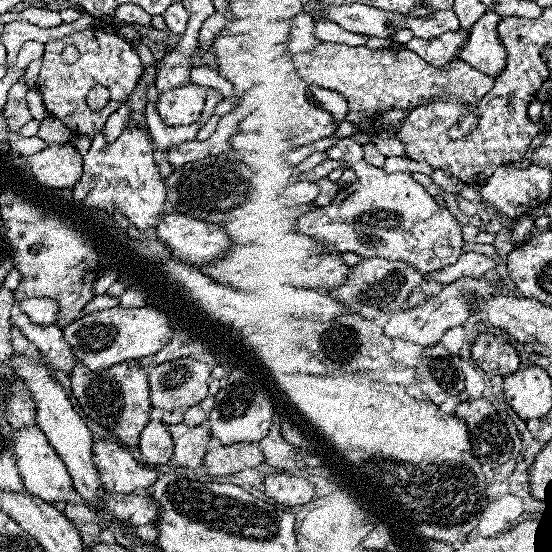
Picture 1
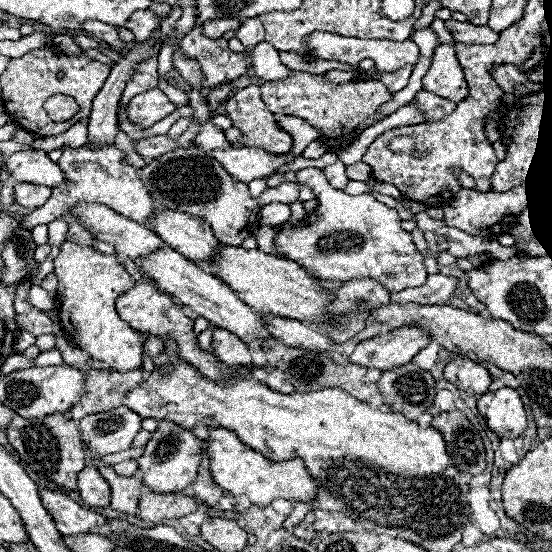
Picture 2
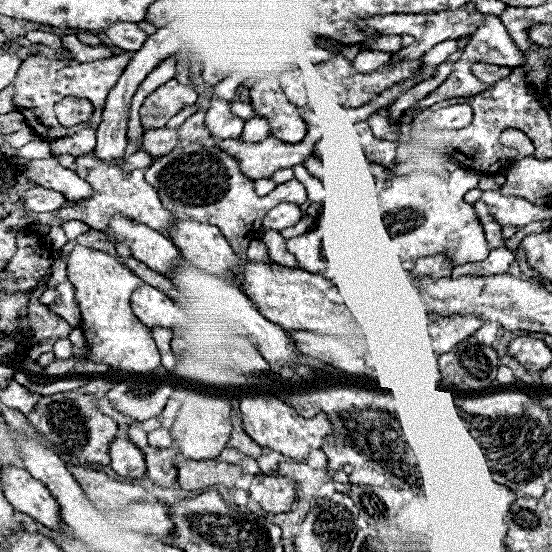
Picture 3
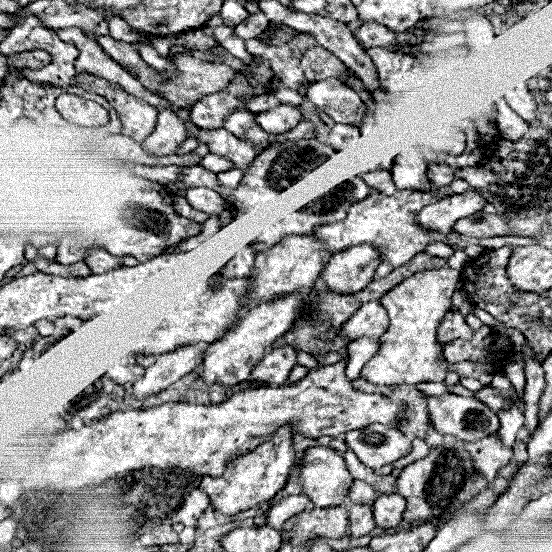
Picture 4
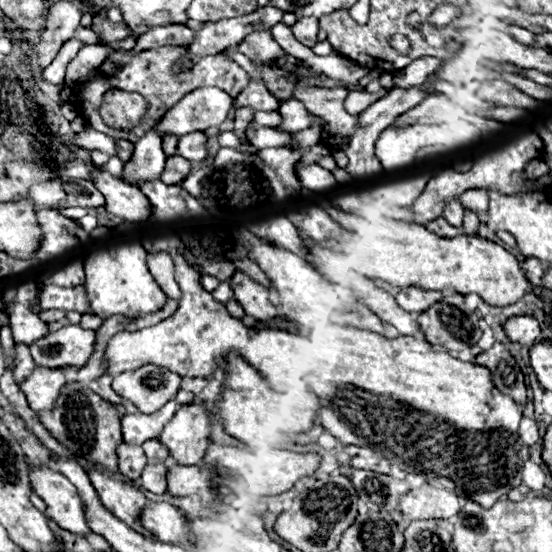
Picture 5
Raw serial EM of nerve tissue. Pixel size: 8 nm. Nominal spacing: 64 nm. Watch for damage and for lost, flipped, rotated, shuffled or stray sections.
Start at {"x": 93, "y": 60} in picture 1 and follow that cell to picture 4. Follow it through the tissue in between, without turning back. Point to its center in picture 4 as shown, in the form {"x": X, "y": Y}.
{"x": 396, "y": 74}

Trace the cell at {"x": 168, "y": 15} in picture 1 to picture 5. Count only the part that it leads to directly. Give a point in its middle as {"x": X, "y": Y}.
{"x": 210, "y": 1}

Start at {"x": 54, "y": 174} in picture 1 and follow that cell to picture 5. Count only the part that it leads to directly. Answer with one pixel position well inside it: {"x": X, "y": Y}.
{"x": 132, "y": 204}

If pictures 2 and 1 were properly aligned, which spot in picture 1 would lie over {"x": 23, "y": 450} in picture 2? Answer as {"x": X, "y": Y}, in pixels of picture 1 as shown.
{"x": 86, "y": 405}

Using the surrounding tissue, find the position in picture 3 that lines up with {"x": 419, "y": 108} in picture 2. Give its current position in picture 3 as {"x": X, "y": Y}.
{"x": 468, "y": 78}

